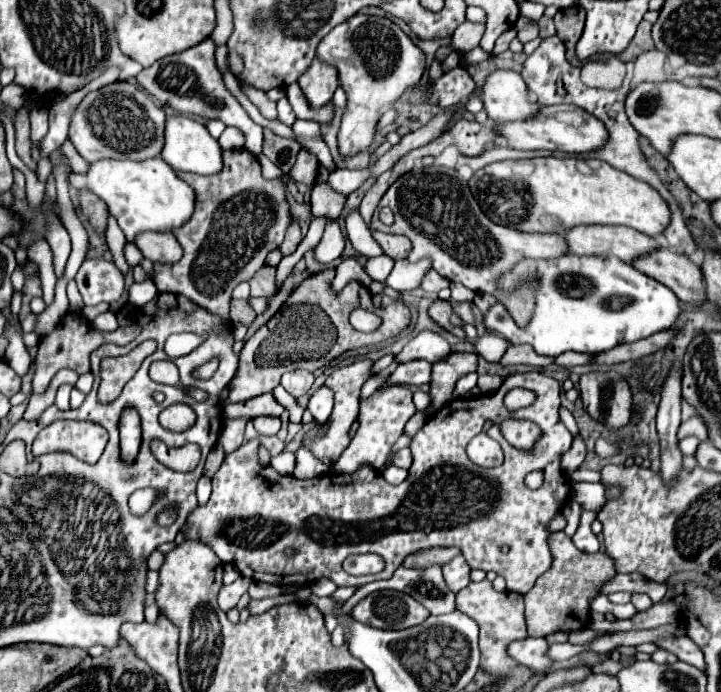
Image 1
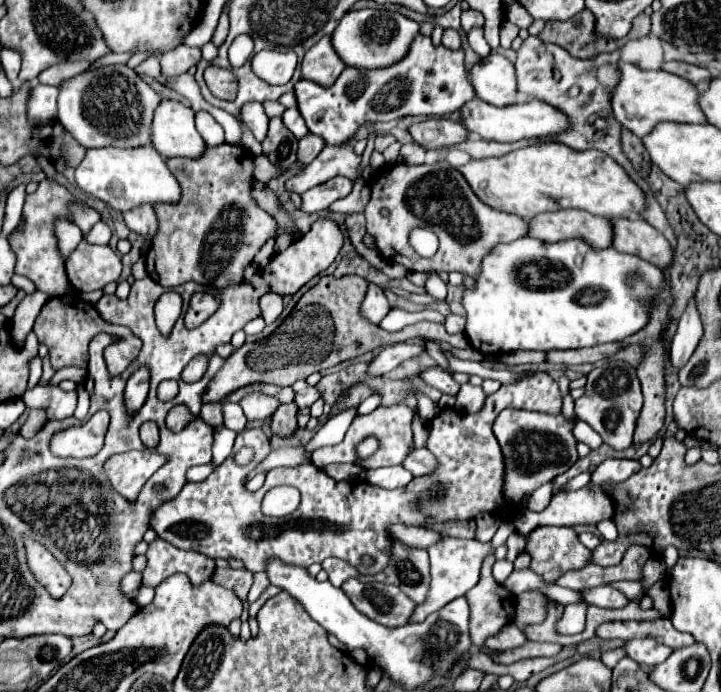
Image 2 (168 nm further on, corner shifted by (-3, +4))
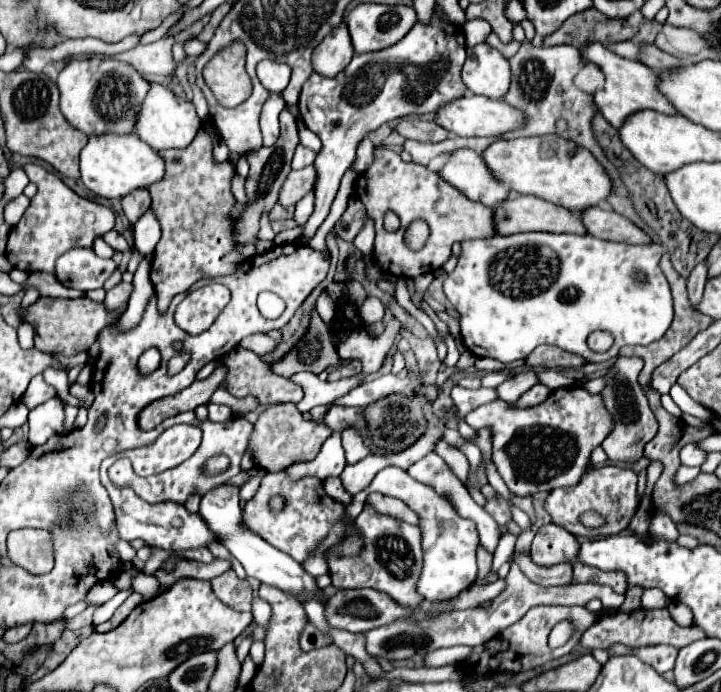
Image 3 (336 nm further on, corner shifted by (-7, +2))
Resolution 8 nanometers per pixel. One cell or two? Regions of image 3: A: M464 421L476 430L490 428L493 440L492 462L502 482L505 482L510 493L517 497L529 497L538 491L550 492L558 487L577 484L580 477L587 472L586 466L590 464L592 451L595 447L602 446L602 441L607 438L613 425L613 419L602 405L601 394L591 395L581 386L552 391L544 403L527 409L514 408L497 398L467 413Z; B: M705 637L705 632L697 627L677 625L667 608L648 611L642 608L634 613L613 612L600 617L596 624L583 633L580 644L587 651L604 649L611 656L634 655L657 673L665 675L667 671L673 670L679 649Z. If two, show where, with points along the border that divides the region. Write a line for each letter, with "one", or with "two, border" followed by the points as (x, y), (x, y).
A: one
B: two, border (605, 649), (612, 643), (621, 642), (628, 646), (666, 643), (674, 646), (677, 650)

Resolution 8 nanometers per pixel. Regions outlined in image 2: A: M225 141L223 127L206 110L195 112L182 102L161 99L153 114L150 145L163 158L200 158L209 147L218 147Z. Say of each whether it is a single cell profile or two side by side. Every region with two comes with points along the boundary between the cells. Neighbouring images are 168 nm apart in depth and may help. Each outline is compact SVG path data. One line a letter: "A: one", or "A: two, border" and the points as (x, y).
A: two, border (196, 112), (194, 114), (195, 127), (207, 147)

